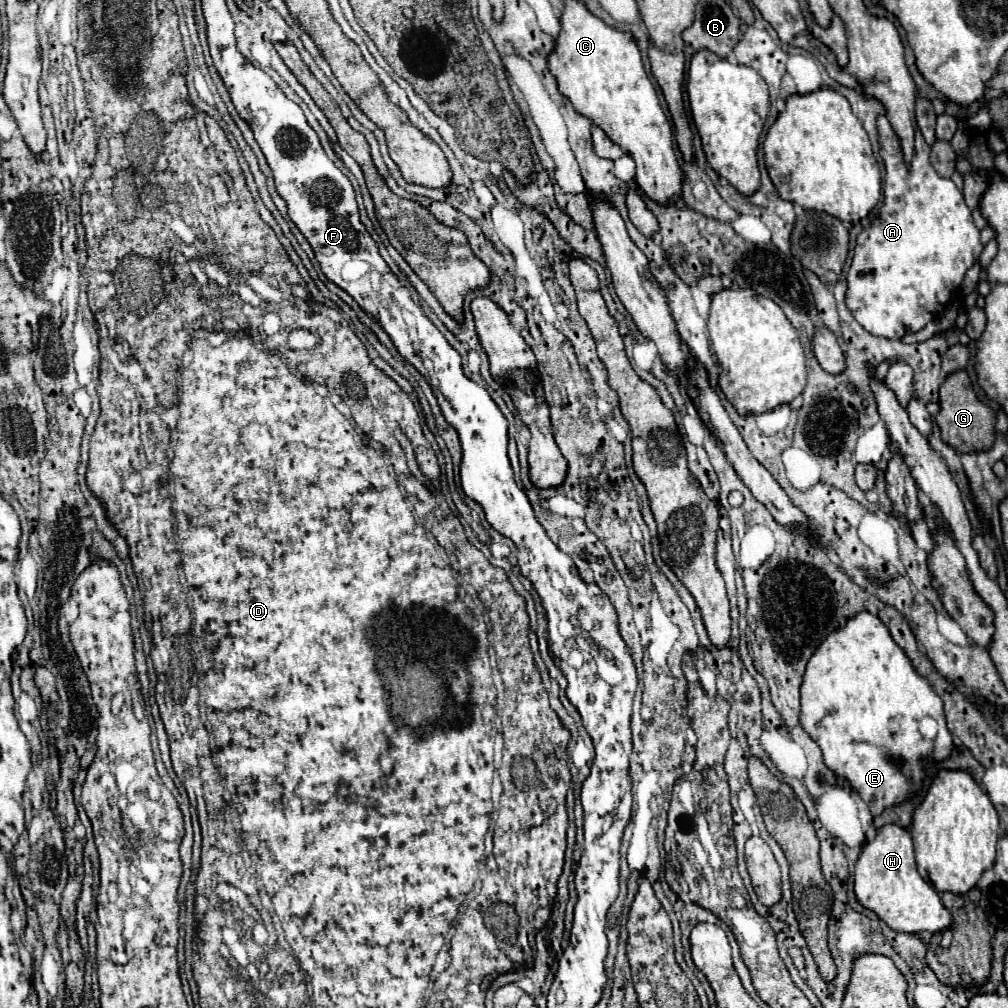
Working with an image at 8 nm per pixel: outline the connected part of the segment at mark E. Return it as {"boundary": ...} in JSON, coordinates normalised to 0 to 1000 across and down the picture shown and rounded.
{"boundary":[[[859,605],[841,613],[833,625],[821,629],[821,633],[810,643],[798,667],[794,696],[794,718],[815,742],[819,760],[829,770],[843,776],[843,780],[863,798],[867,810],[875,808],[875,804],[885,798],[901,794],[913,784],[917,774],[917,752],[935,756],[946,744],[933,690],[923,677],[909,667],[899,647],[885,635],[881,621]]]}

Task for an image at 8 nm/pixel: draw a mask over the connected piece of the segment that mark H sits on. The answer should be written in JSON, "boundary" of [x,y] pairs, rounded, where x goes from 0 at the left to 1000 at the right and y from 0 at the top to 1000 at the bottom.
{"boundary":[[[889,817],[875,819],[869,831],[857,837],[849,853],[847,885],[857,901],[871,907],[871,911],[877,913],[889,925],[913,927],[919,923],[923,927],[929,927],[938,923],[944,915],[944,907],[935,897],[929,881],[919,875],[909,863],[903,825]]]}

